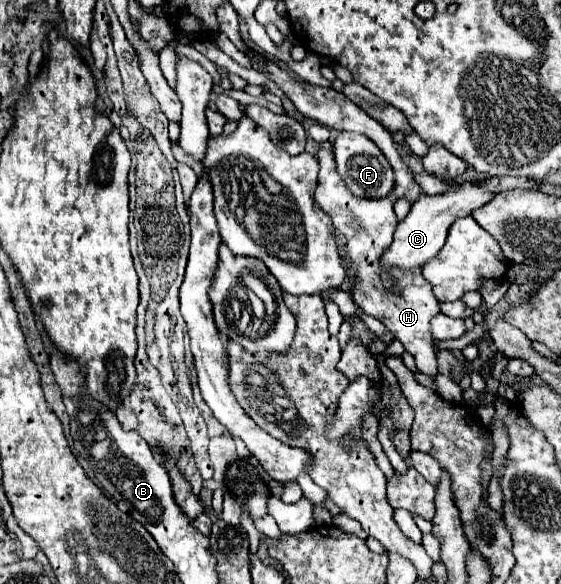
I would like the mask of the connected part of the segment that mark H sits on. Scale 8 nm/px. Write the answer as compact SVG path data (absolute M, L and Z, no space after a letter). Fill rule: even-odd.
M321 148L318 152L319 161L319 186L315 190L315 202L319 208L331 216L333 226L341 230L347 236L347 262L355 266L357 278L355 278L355 290L353 298L355 304L369 316L375 316L379 322L385 324L385 328L405 346L407 352L413 354L415 366L419 372L435 378L437 376L437 358L433 348L433 336L429 330L429 322L433 316L439 314L439 300L433 296L433 290L429 282L425 282L421 268L417 270L393 270L397 274L397 282L401 282L401 294L393 298L393 294L385 294L385 286L381 286L381 254L389 248L393 240L393 232L397 226L397 218L393 212L393 200L381 198L381 200L367 200L357 198L353 192L345 186L343 178L337 174L335 158L329 148ZM359 218L361 228L349 228L347 220Z

